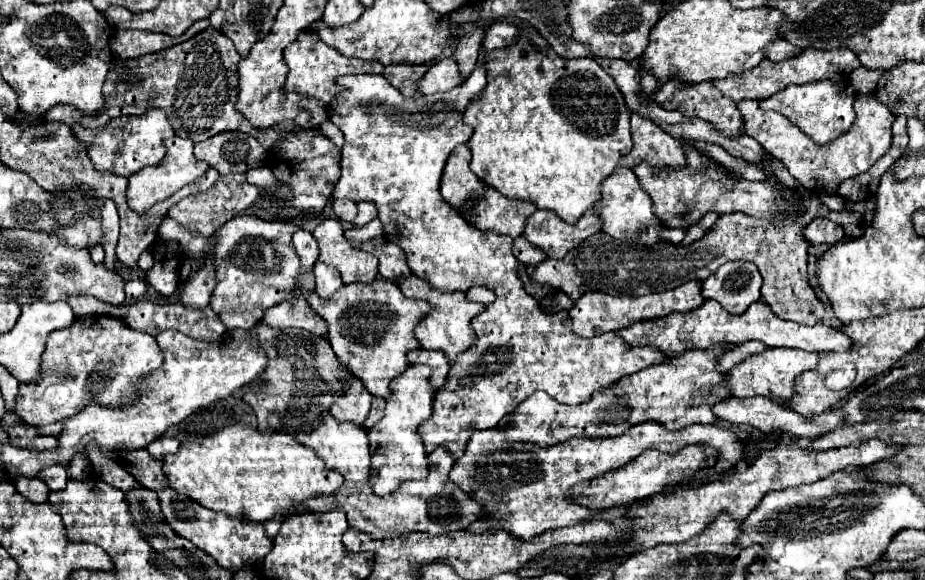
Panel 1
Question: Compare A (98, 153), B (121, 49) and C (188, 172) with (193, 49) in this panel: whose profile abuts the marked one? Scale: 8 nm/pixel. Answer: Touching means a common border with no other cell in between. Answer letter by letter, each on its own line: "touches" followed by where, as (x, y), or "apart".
A: touches (130, 115)
B: touches (164, 48)
C: touches (185, 137)

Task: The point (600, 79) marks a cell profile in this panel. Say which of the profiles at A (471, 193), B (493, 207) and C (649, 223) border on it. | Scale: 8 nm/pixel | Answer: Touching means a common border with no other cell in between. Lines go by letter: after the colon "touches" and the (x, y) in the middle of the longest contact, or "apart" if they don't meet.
A: touches (470, 168)
B: touches (511, 198)
C: touches (599, 188)

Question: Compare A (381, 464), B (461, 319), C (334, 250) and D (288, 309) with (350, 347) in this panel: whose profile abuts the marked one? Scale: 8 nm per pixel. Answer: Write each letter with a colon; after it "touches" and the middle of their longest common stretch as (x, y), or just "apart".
A: touches (395, 378)
B: touches (423, 315)
C: touches (362, 282)
D: touches (316, 312)

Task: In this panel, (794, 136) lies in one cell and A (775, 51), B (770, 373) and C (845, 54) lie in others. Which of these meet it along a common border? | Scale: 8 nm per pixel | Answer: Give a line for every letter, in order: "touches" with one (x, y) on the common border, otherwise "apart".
A: apart
B: apart
C: touches (748, 98)

